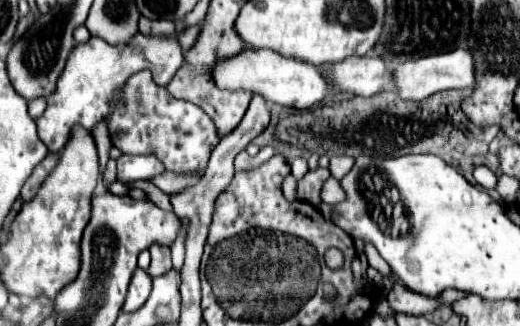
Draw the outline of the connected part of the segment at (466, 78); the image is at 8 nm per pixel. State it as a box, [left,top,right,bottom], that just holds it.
[394,49,476,101]

